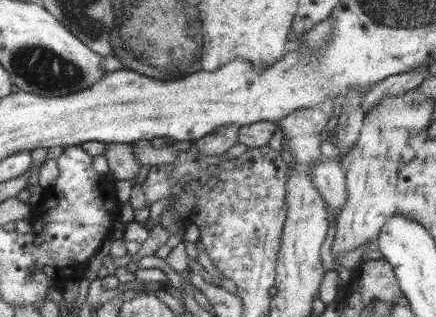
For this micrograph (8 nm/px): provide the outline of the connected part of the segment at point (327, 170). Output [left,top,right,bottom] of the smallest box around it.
[310,158,348,219]

